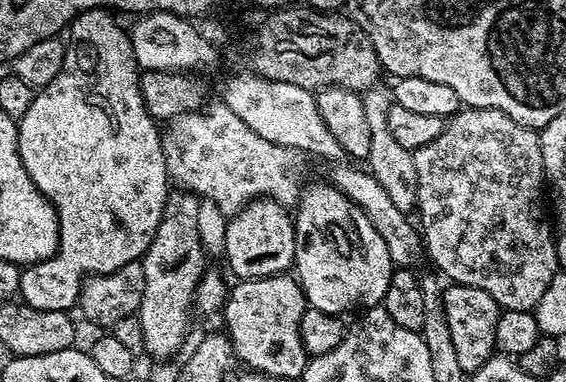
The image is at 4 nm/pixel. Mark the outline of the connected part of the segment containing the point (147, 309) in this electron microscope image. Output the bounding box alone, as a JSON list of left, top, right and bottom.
[137,188,202,359]

